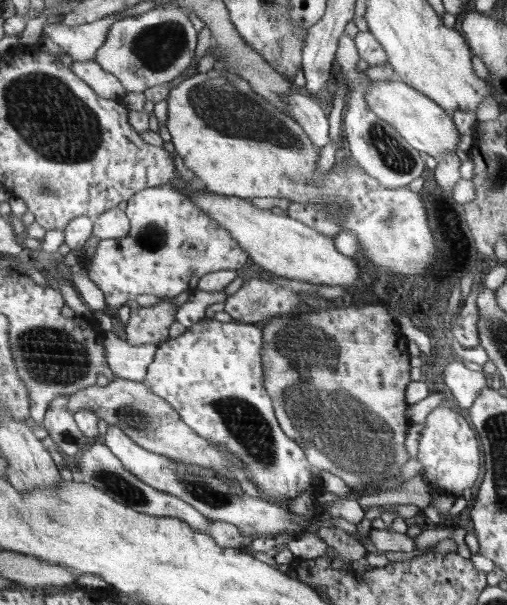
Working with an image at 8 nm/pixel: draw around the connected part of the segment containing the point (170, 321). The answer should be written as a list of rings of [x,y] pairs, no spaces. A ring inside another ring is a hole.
[[[164,297],[162,302],[158,302],[152,306],[132,308],[130,309],[130,318],[126,324],[125,333],[127,340],[132,345],[148,345],[148,344],[160,344],[168,340],[167,333],[170,333],[170,327],[174,325],[174,321],[177,321],[178,305],[174,304],[174,297]]]

